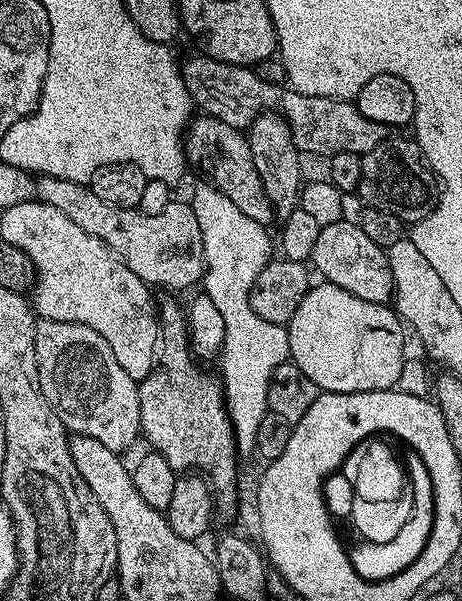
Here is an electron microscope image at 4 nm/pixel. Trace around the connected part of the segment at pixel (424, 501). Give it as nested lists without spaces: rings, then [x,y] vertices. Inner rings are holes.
[[[397,433],[397,445],[395,445],[395,453],[399,455],[401,463],[407,469],[409,481],[411,481],[411,503],[407,507],[407,517],[403,523],[403,535],[397,535],[397,539],[391,543],[391,547],[359,547],[353,555],[353,575],[359,575],[359,581],[363,585],[381,585],[381,583],[389,583],[393,579],[399,577],[401,571],[405,571],[405,567],[411,567],[423,553],[423,541],[427,537],[429,531],[429,523],[431,523],[431,483],[429,477],[421,465],[421,461],[415,455],[409,455],[403,447],[399,447],[403,441],[399,441],[399,433]]]

